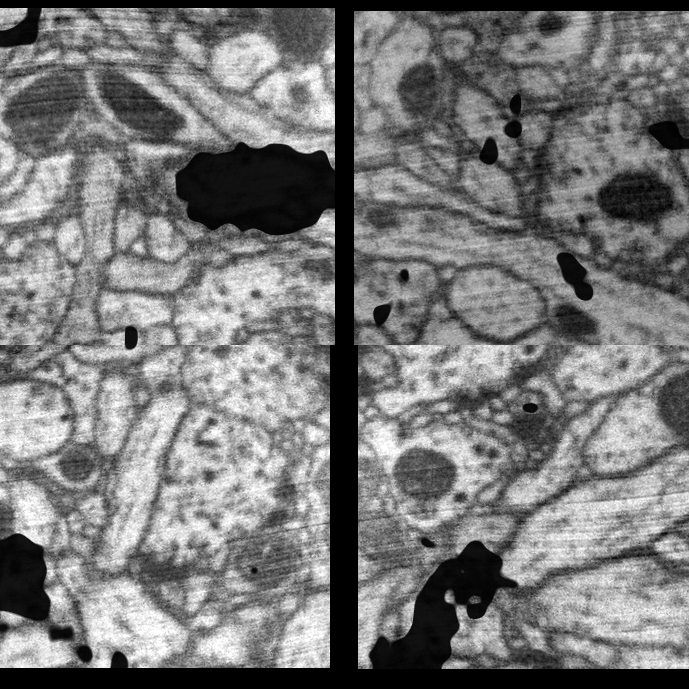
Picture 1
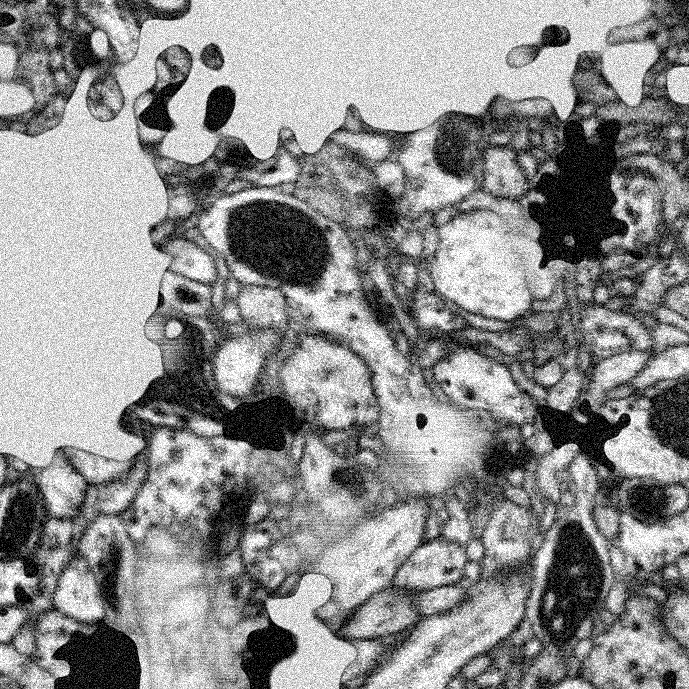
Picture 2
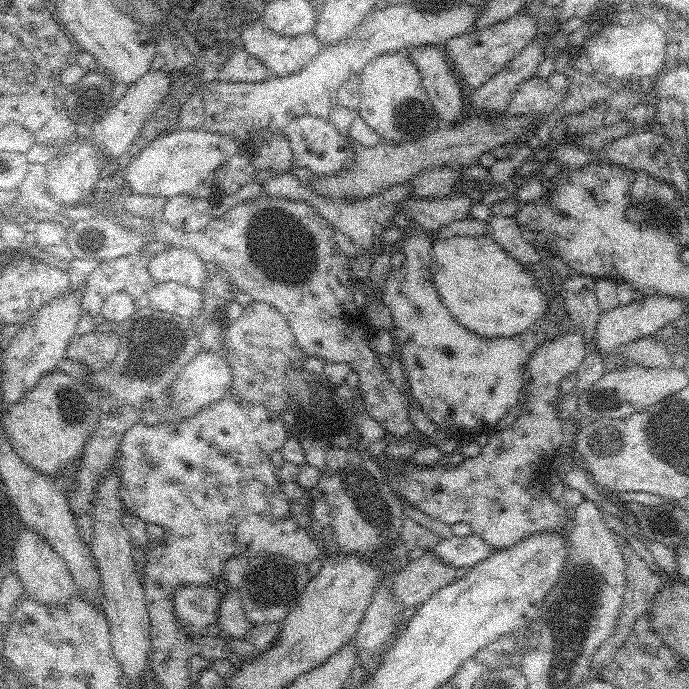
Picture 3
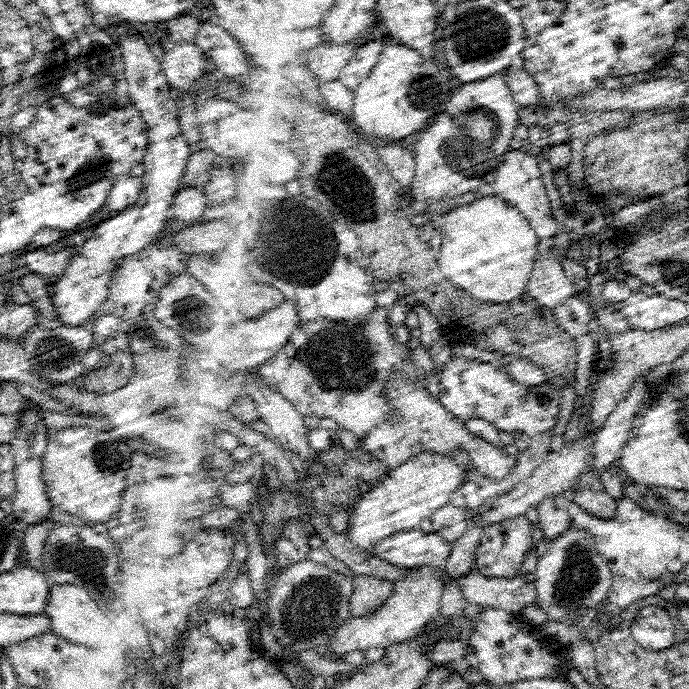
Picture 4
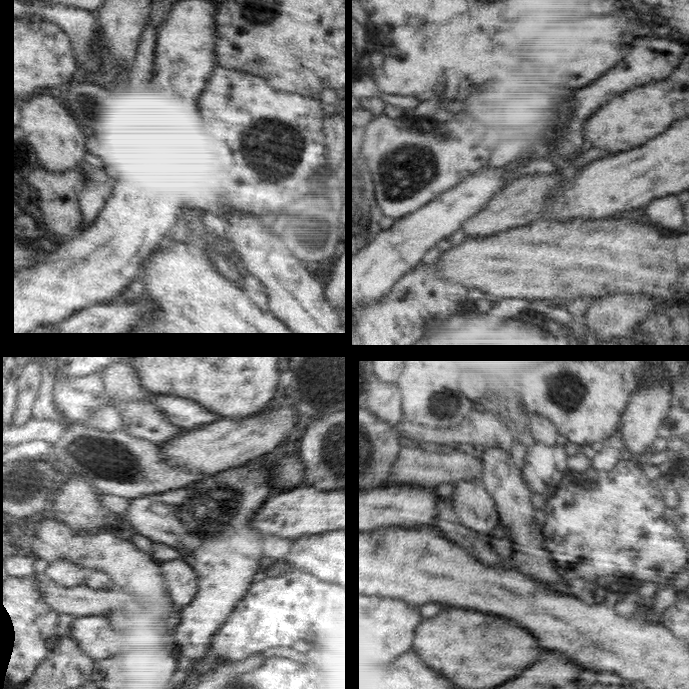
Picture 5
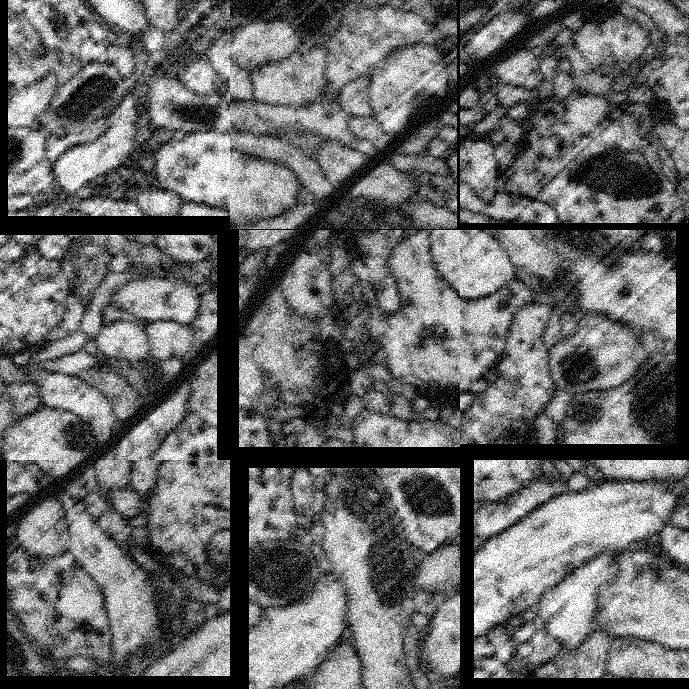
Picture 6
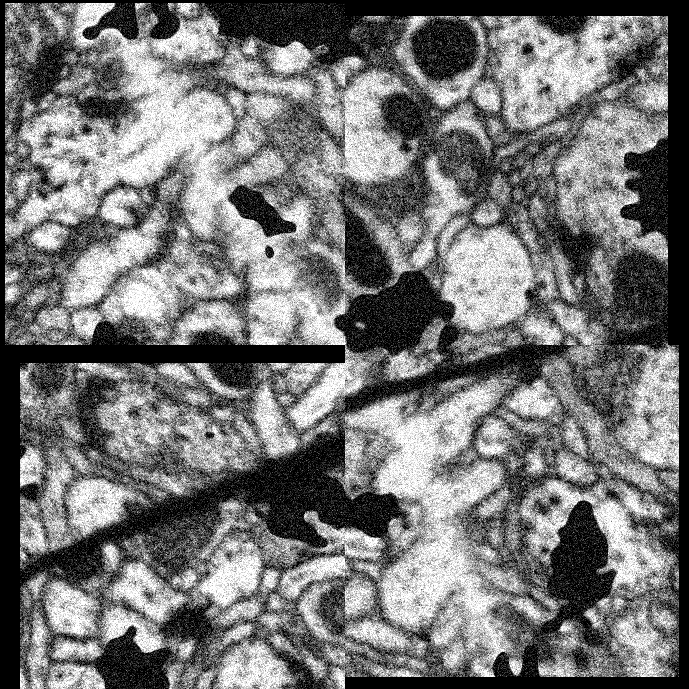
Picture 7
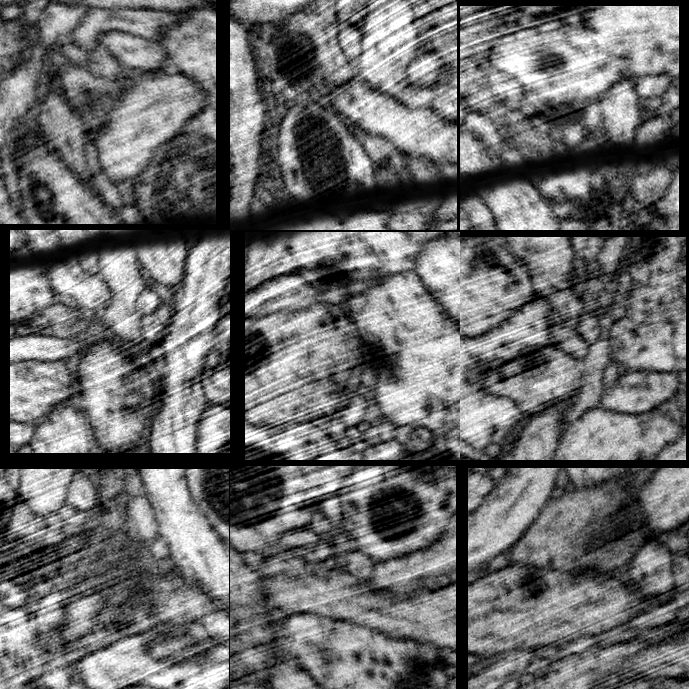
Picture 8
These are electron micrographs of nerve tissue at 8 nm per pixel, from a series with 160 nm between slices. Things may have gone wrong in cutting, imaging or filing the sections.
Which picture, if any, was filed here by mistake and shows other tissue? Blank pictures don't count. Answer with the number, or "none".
none

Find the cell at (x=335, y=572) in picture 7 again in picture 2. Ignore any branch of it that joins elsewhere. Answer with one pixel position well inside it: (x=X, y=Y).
(x=434, y=564)

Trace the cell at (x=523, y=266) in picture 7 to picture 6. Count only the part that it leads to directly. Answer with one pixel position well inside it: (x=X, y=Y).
(x=460, y=259)

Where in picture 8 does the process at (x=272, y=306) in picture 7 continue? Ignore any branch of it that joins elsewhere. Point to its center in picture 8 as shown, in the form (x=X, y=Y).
(x=92, y=294)

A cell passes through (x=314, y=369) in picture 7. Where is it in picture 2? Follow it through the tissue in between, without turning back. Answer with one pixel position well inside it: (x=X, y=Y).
(x=258, y=306)

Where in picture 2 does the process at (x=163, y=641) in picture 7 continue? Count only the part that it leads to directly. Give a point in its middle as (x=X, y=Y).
(x=77, y=593)

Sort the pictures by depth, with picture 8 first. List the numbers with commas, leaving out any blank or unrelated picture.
8, 5, 1, 6, 3, 2, 4, 7

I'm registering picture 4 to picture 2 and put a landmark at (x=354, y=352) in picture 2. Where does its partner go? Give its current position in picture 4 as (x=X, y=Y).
(x=347, y=348)

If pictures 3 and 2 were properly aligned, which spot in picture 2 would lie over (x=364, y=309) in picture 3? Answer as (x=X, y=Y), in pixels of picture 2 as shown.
(x=366, y=299)

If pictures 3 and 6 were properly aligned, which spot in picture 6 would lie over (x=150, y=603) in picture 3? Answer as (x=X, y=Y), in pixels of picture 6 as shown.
(x=147, y=568)

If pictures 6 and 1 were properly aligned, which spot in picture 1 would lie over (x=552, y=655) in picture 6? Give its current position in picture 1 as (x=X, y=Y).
(x=557, y=653)

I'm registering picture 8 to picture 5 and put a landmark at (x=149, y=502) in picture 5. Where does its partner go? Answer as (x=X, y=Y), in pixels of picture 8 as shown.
(x=138, y=173)

